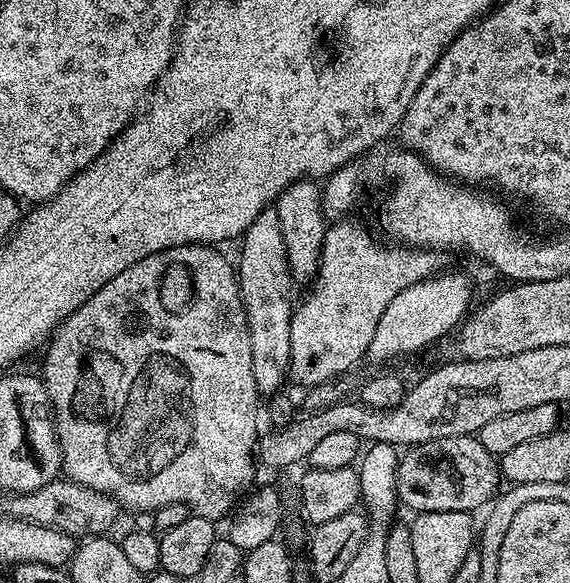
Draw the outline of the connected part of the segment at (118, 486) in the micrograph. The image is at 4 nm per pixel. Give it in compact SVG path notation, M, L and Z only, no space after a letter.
M182 244L149 254L149 258L141 258L141 262L129 266L129 270L121 270L117 278L105 282L105 286L101 286L93 298L86 300L69 319L59 325L46 345L47 357L43 360L41 379L51 404L55 433L59 435L59 445L63 451L62 475L81 486L114 496L124 509L136 508L139 512L151 514L161 506L169 506L169 502L181 502L194 515L219 522L252 487L251 479L257 469L257 441L261 435L261 394L253 382L253 350L249 350L247 315L243 309L243 299L239 296L239 277L232 261L230 264L219 251L218 247L205 244Z

